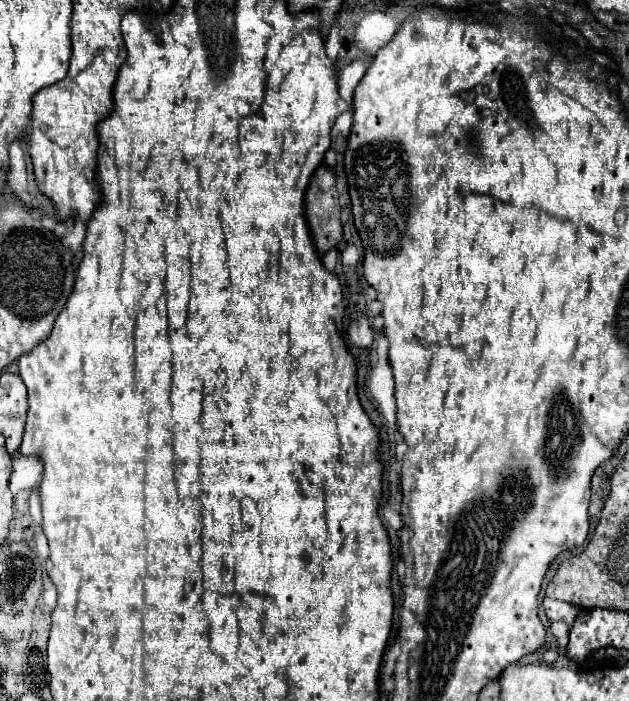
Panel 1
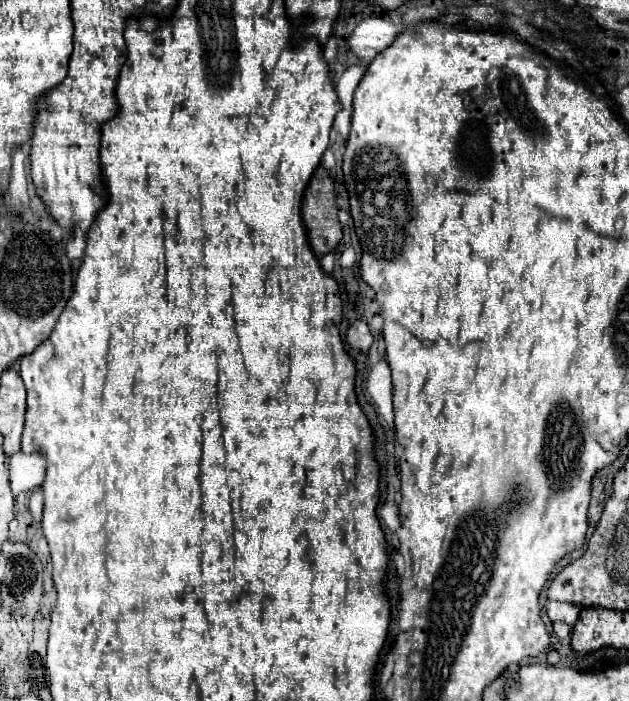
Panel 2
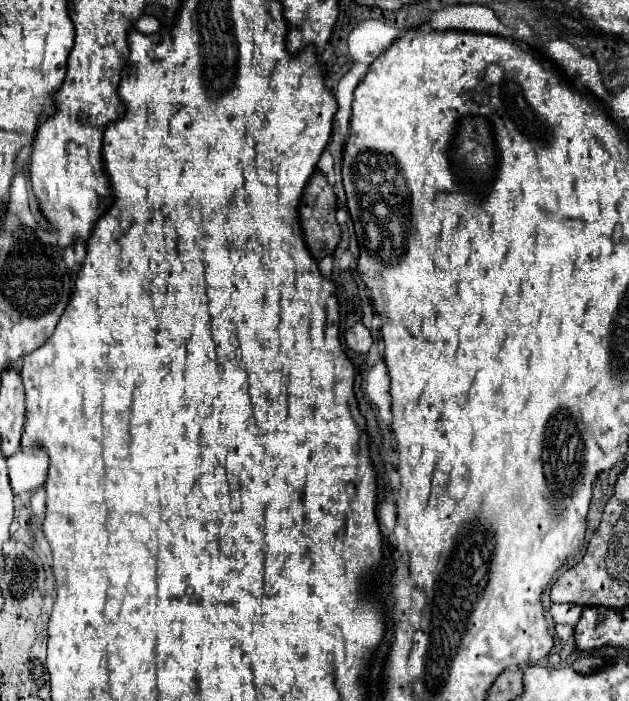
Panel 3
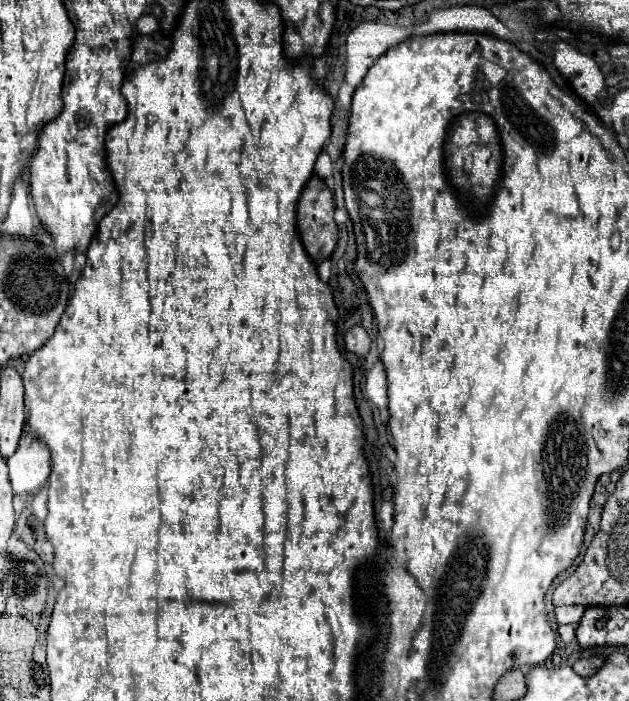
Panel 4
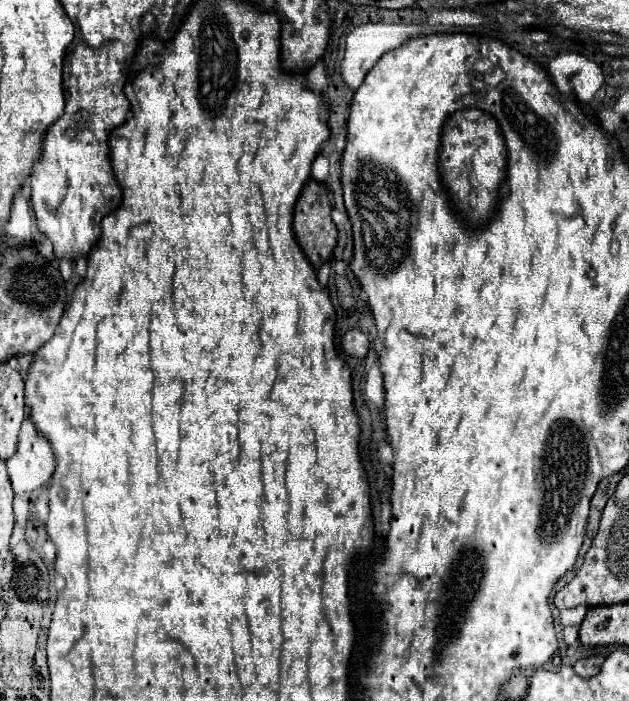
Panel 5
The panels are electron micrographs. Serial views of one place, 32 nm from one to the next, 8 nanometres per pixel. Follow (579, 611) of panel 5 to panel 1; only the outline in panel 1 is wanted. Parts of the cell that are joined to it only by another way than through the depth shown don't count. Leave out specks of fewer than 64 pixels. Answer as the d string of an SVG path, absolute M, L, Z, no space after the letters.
M544 598L544 610L546 610L546 616L554 622L554 620L562 620L566 622L568 626L574 624L576 620L576 614L578 614L578 608L568 604L568 602L560 602L560 600L552 600L552 598Z

